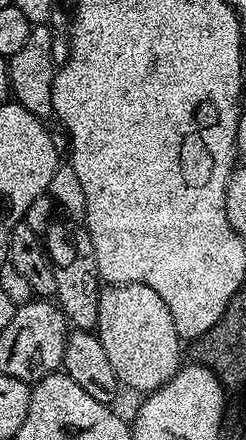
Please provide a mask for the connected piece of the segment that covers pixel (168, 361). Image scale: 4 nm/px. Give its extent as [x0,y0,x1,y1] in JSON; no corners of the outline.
[94,284,182,394]

